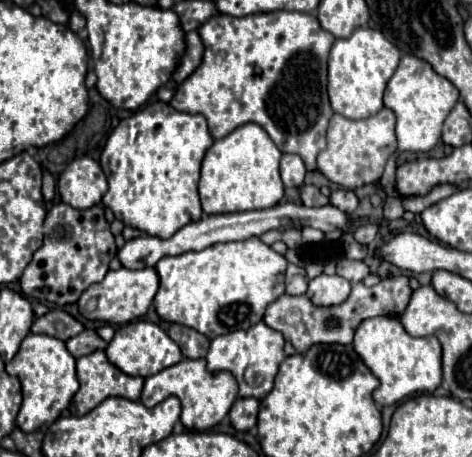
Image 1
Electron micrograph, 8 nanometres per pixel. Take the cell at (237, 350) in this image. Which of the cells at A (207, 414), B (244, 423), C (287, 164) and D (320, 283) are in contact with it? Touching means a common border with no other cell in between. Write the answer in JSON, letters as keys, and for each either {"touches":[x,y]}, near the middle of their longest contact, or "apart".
{"A":{"touches":[223,370]},"B":{"touches":[250,396]},"C":"apart","D":"apart"}

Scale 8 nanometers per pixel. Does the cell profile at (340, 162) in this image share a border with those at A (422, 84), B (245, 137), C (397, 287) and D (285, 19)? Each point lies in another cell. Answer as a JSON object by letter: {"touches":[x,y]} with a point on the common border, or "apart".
{"A":{"touches":[395,118]},"B":"apart","C":"apart","D":{"touches":[326,142]}}

